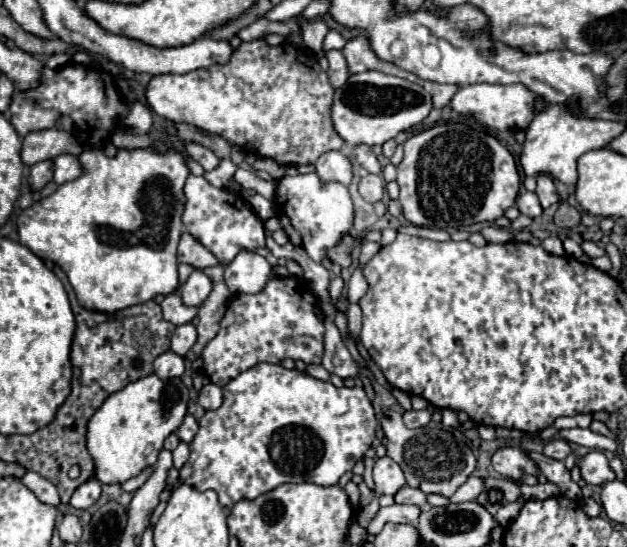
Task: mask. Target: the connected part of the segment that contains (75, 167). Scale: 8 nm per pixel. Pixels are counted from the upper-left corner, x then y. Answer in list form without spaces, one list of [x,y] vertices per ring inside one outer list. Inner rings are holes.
[[[56,155],[52,157],[52,163],[54,163],[54,181],[58,185],[78,179],[82,175],[82,165],[78,155]]]

